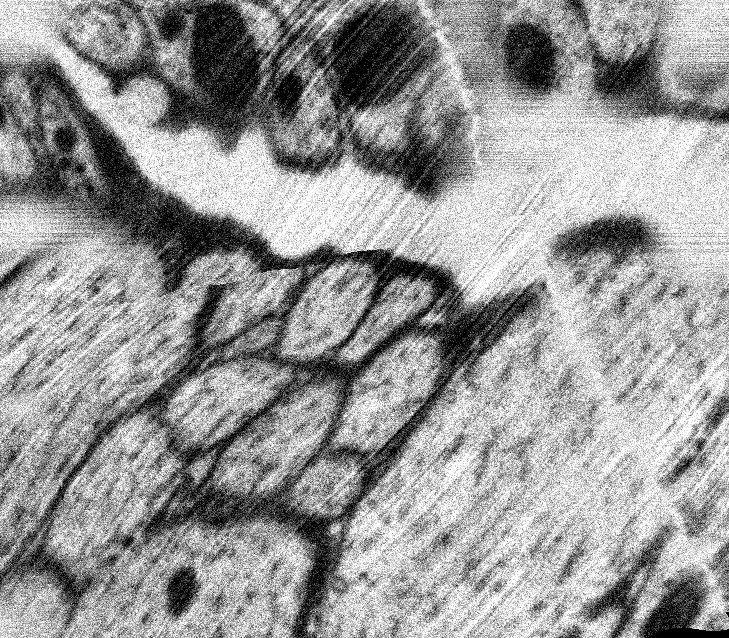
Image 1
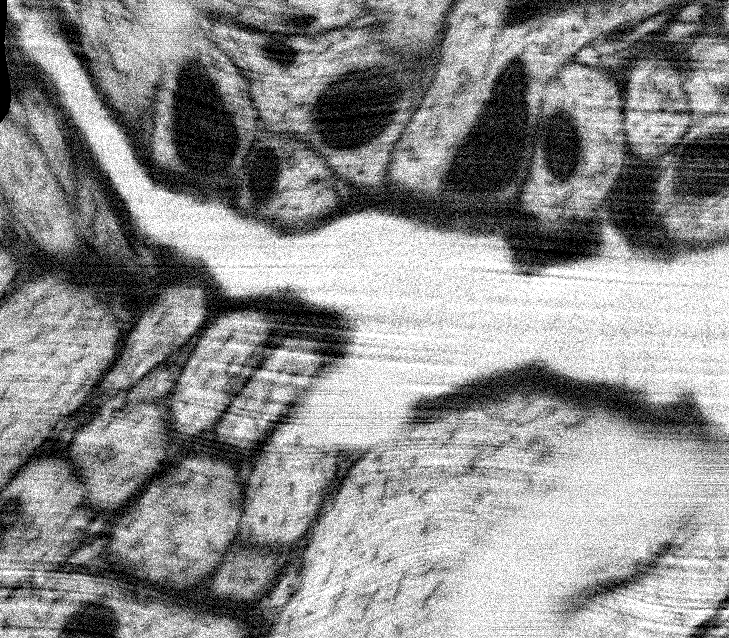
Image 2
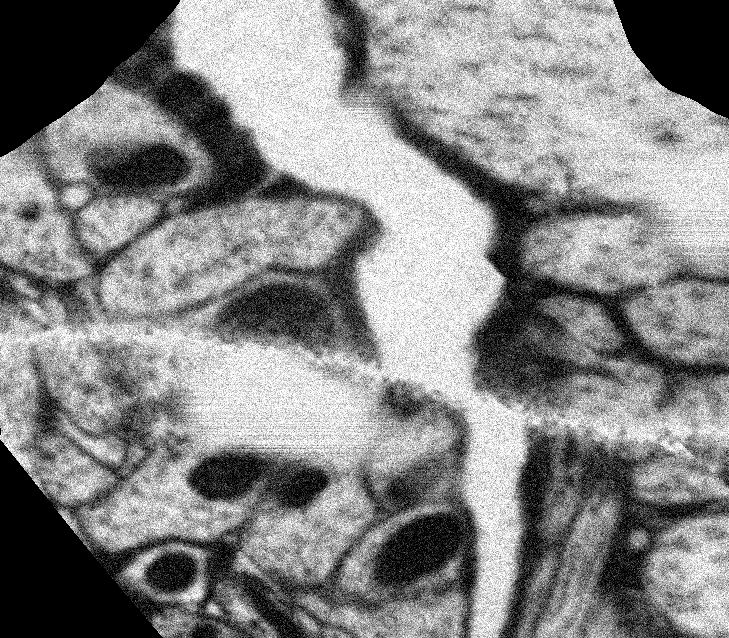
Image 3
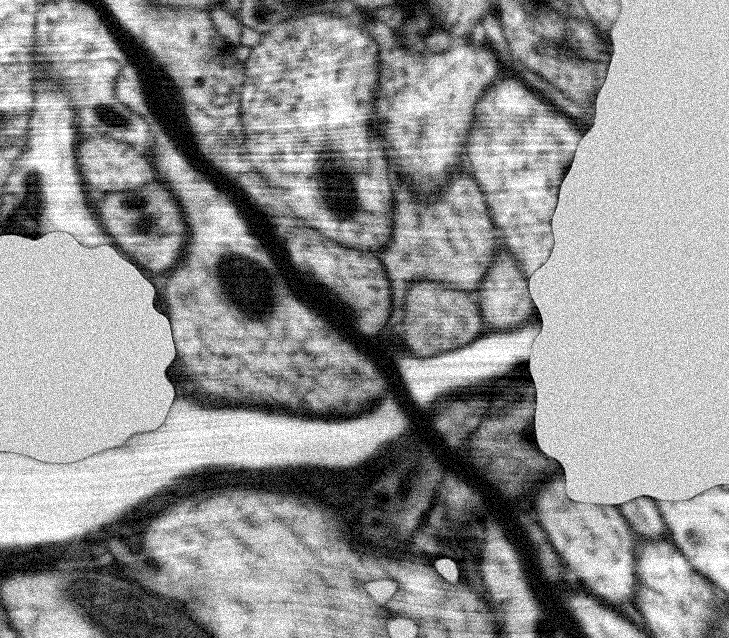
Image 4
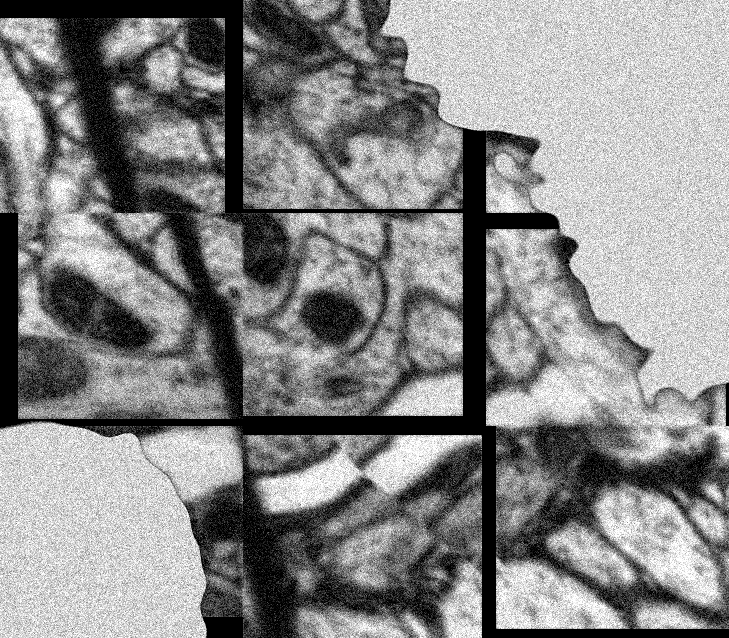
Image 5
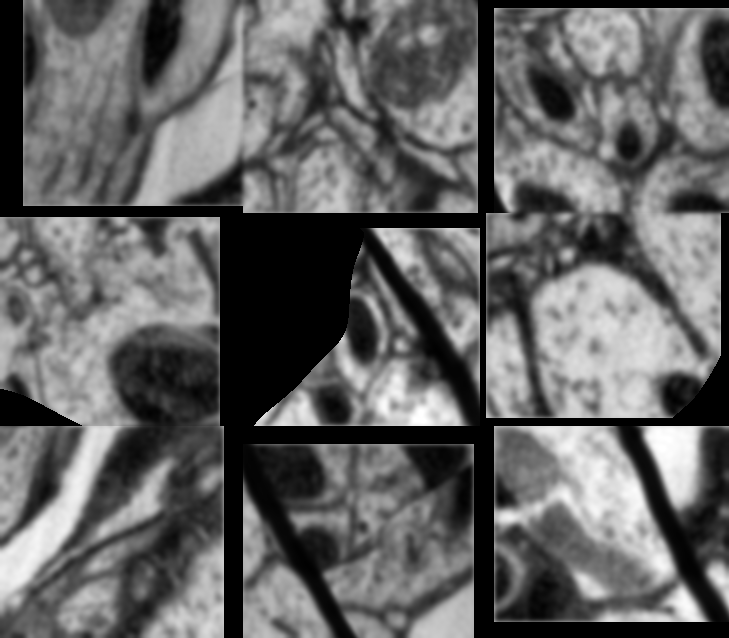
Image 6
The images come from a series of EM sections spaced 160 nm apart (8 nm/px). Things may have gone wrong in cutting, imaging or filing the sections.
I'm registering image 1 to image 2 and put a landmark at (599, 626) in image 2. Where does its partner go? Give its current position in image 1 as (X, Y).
(653, 597)

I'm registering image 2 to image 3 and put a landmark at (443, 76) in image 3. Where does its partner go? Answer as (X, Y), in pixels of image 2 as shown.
(500, 476)

